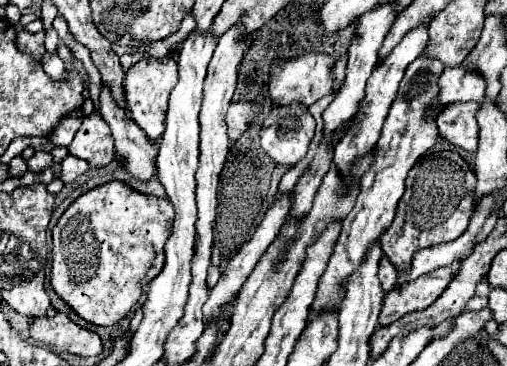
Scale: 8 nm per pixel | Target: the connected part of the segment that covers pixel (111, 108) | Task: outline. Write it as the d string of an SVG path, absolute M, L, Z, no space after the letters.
M101 87L99 93L99 113L111 127L115 151L125 161L127 171L139 179L149 179L153 175L157 149L147 139L143 129L129 119L127 111L111 99L111 89L107 87Z

